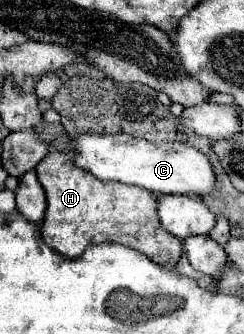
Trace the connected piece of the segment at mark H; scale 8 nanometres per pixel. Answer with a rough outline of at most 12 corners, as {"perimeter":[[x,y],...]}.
{"perimeter":[[51,151],[45,243],[71,259],[121,243],[175,269],[183,243],[161,227],[157,195],[99,181]]}

